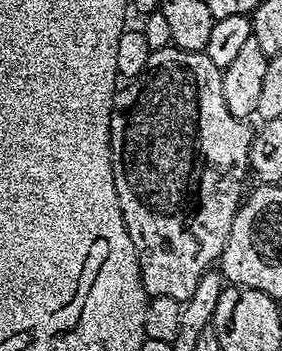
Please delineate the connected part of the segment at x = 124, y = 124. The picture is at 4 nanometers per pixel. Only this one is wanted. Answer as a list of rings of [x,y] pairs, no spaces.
[[[176,46],[162,48],[152,52],[148,59],[147,68],[140,76],[132,79],[127,97],[122,97],[117,110],[111,114],[111,161],[114,168],[117,198],[121,202],[121,214],[125,226],[129,230],[129,238],[137,250],[139,269],[143,275],[143,285],[148,297],[173,298],[186,302],[197,288],[203,275],[220,263],[220,256],[229,242],[230,228],[233,226],[234,216],[245,199],[243,183],[249,176],[250,146],[253,137],[251,124],[238,120],[229,114],[229,106],[225,104],[225,90],[223,89],[223,73],[209,60],[204,51],[187,52]]]

